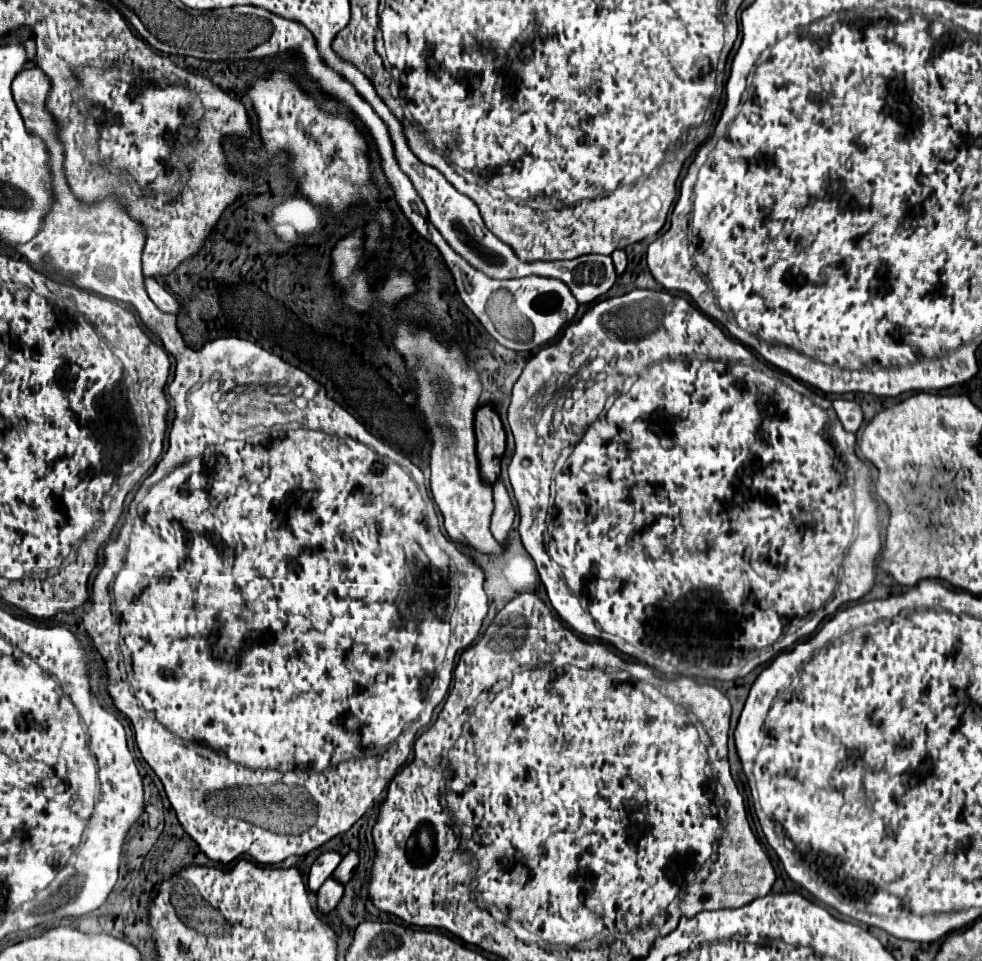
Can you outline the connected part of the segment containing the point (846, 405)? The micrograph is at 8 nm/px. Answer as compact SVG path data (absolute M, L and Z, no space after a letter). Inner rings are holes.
M836 399L834 409L836 409L838 419L842 421L846 431L858 431L860 429L860 425L864 421L864 415L862 415L862 409L860 409L860 405L856 401Z

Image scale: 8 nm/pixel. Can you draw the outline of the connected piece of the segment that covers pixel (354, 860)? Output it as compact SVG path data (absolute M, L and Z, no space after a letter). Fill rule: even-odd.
M348 853L348 855L340 861L340 865L336 867L336 871L334 871L334 879L336 879L338 883L346 885L346 883L352 879L356 867L358 867L358 857L356 857L356 853Z

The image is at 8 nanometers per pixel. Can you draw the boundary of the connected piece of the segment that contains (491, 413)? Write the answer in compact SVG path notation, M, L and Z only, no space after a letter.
M480 407L476 411L476 451L478 451L478 463L482 479L492 485L496 479L500 479L500 459L504 455L506 447L506 433L502 427L502 421L498 413L492 407Z

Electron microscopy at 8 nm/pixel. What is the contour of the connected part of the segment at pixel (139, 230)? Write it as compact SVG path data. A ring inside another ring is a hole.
M38 67L20 71L20 75L16 75L16 79L12 83L12 93L14 93L18 111L26 123L26 127L32 131L32 135L44 139L44 145L48 147L48 167L52 171L52 187L54 187L54 193L52 193L54 201L48 211L48 217L44 219L44 227L40 229L40 235L36 235L36 239L30 239L28 243L20 243L20 247L14 247L14 249L20 255L24 255L30 263L34 263L46 271L58 273L60 277L70 279L74 285L78 285L82 289L94 291L94 293L110 297L110 299L122 299L126 303L132 303L136 307L140 319L144 321L144 325L150 331L154 331L154 335L162 341L164 349L176 357L176 373L170 379L166 391L167 396L174 399L174 407L176 407L176 417L169 428L168 451L164 453L164 457L157 463L154 471L141 483L127 511L127 522L122 526L119 535L104 547L105 563L103 561L103 564L110 567L110 571L104 567L104 569L100 569L100 573L94 579L90 603L84 607L84 627L86 627L88 635L92 637L96 651L104 659L106 673L108 673L108 695L112 697L114 705L124 715L130 717L130 721L134 725L138 749L142 751L144 761L160 777L160 781L166 789L166 795L168 795L184 831L198 843L198 847L212 861L228 865L238 857L250 857L262 865L276 865L290 855L306 855L312 849L318 849L320 845L330 841L334 835L348 831L372 807L372 803L388 787L388 783L398 773L398 769L406 763L410 749L414 745L416 733L431 722L434 707L448 694L453 679L456 654L469 647L478 637L482 621L488 615L488 597L482 589L484 573L478 565L474 565L466 557L466 553L454 541L450 541L450 538L442 532L436 506L429 494L421 469L401 451L372 437L346 409L342 409L336 401L332 401L324 393L324 387L320 383L316 383L304 371L288 365L280 357L264 351L262 347L258 347L246 339L220 337L220 339L208 341L200 351L192 351L190 347L186 347L186 343L176 327L176 317L160 313L160 309L152 303L152 299L144 291L144 277L142 277L142 263L140 263L144 241L146 241L144 227L138 221L130 219L114 197L104 199L100 205L84 207L70 193L68 183L62 175L64 155L62 155L62 145L58 143L58 137L56 137L56 123L54 123L52 115L44 109L48 91L50 91L50 81ZM42 255L50 255L54 267L48 267L42 261ZM256 387L276 387L276 395L284 395L288 399L294 397L294 405L302 411L298 411L296 415L286 413L284 415L286 425L272 425L272 427L256 425L256 427L248 429L248 419L250 419L248 417L248 399L240 399L236 395L248 395L248 391L256 391ZM242 423L246 425L246 429L240 429L240 433L236 433L236 427L240 427ZM428 549L432 549L434 565L444 573L444 579L432 581L428 577L430 565L432 565L430 557L428 557L430 555ZM456 585L460 585L459 595Z

